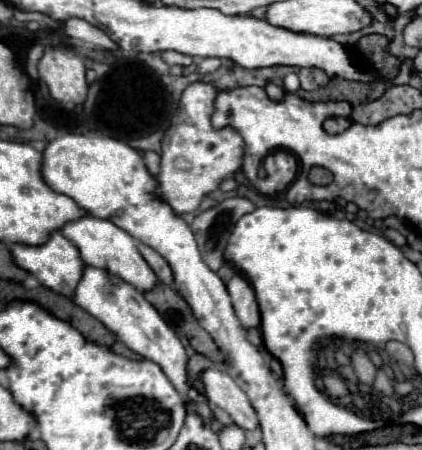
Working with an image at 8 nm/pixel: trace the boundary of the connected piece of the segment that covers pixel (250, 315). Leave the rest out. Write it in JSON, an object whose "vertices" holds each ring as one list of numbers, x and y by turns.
{"vertices":[[233,276,227,284,227,290,229,290,233,310,241,322,241,326,245,330,259,328,259,324,261,324,259,308,257,308,257,300,255,300,255,292,253,292,251,284,241,276]]}

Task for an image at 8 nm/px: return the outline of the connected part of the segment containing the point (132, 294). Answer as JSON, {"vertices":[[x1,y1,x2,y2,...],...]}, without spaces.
{"vertices":[[85,266,81,280,75,288,73,300,77,306,81,306,89,314,93,314,97,320,101,320,127,348,131,348,133,352,159,364,161,370,165,372,165,376,175,386,175,390,185,398,187,410,199,410,199,414,203,414,205,422,211,420,213,412,209,408,207,396,199,394,195,388,187,386,187,354,185,354,183,344,179,342,175,330,169,328,163,322,163,318,159,316,159,312,145,300,143,292,139,292,135,286,127,284,119,276,113,276,95,266]]}

